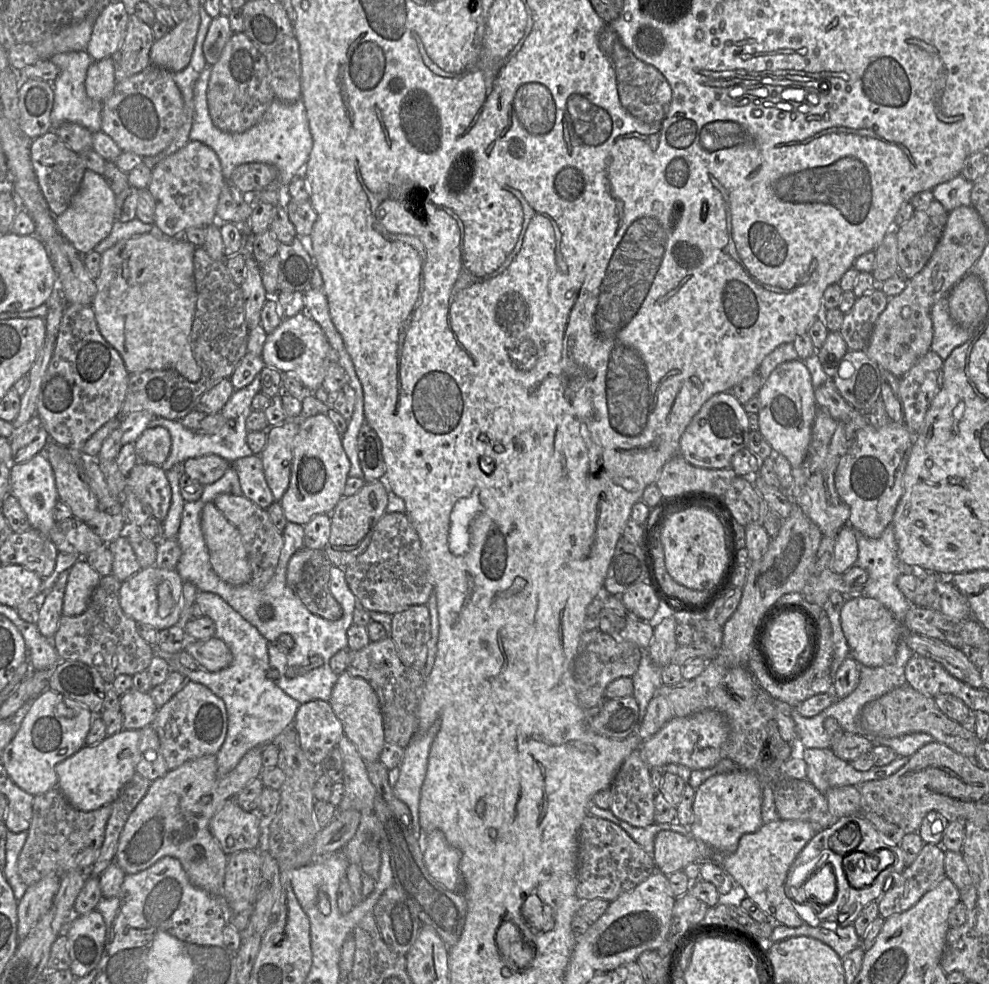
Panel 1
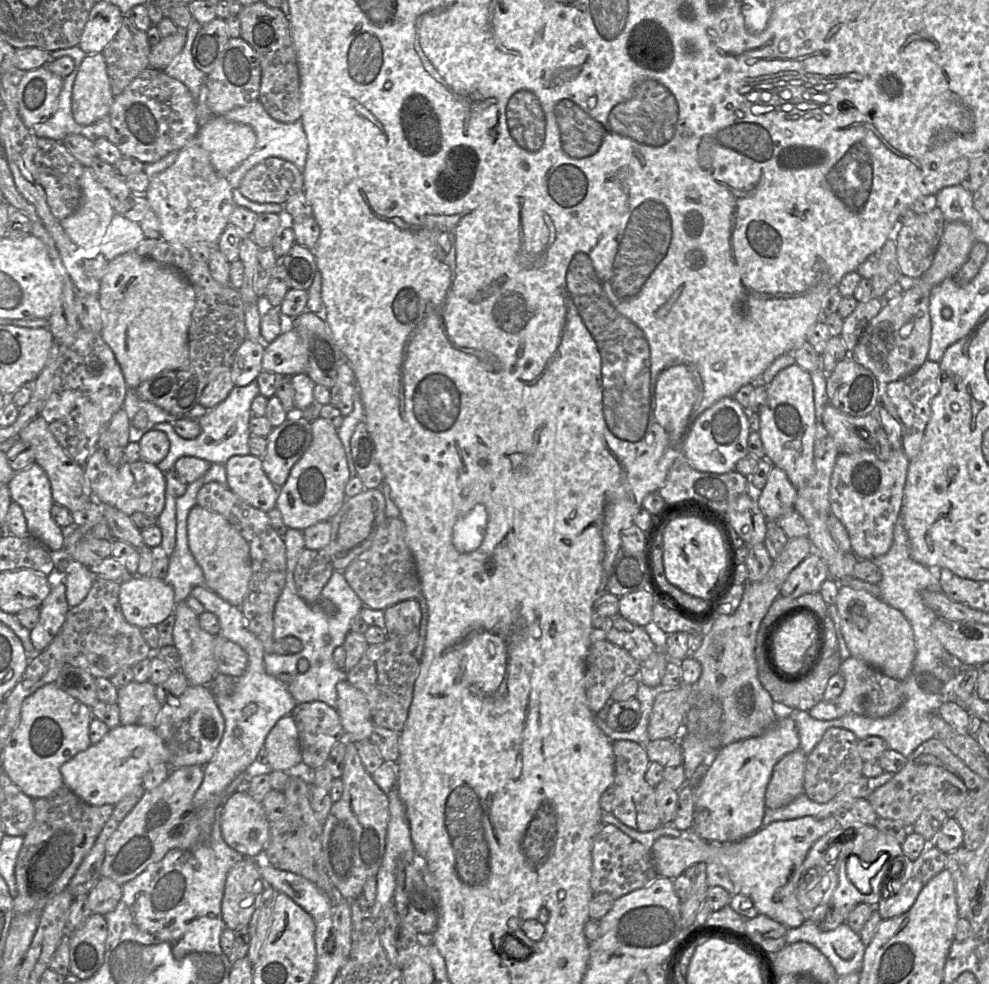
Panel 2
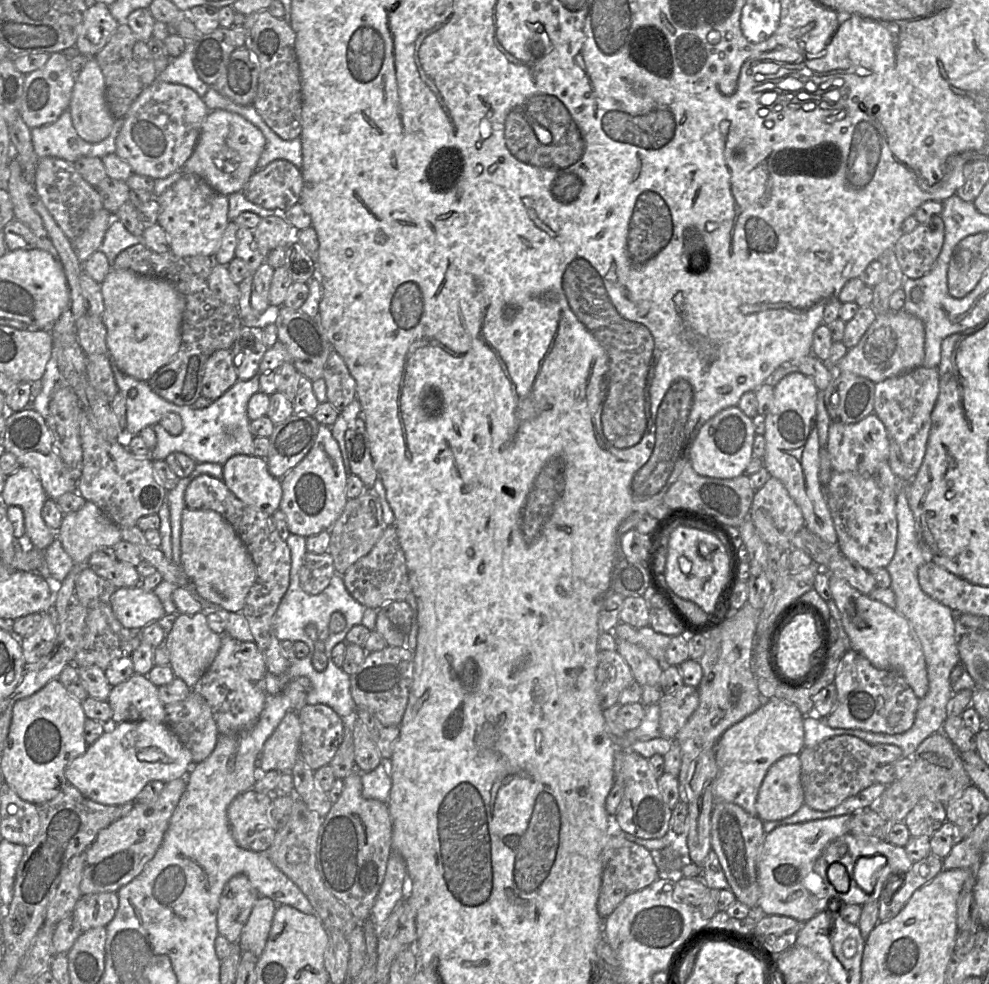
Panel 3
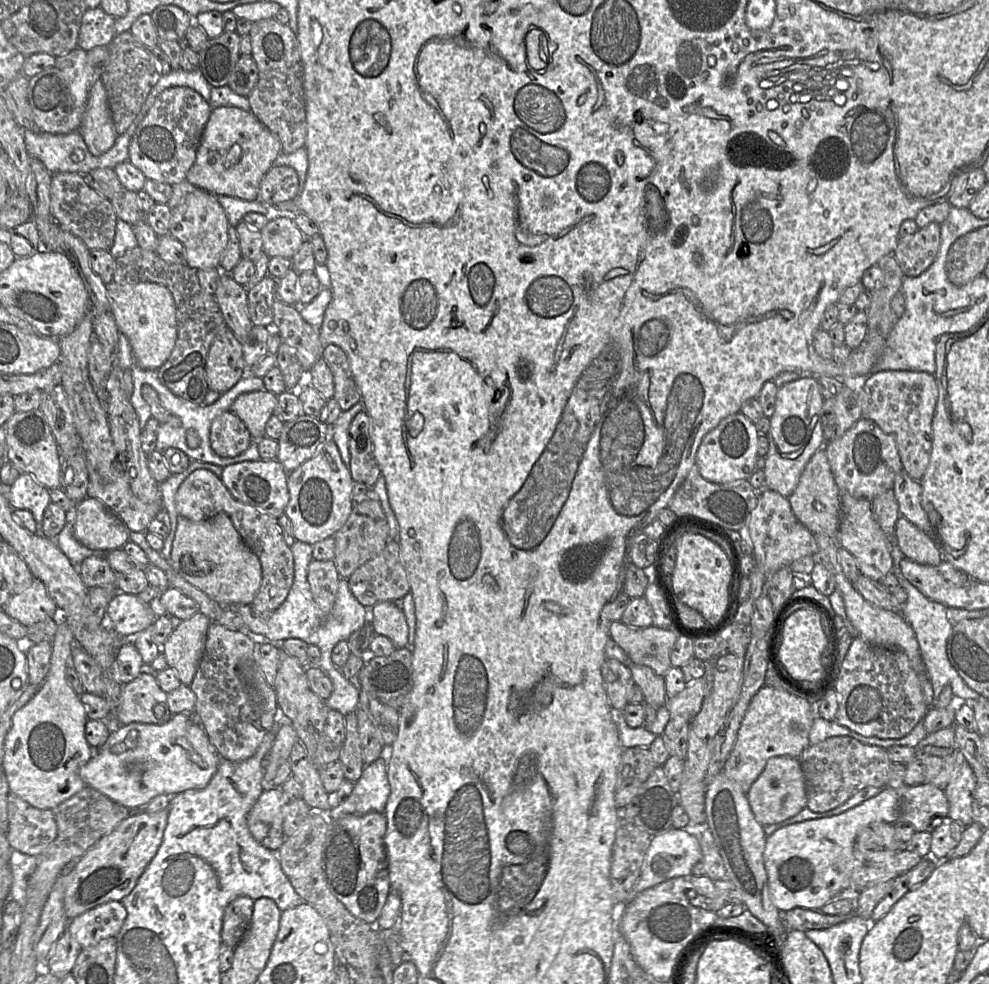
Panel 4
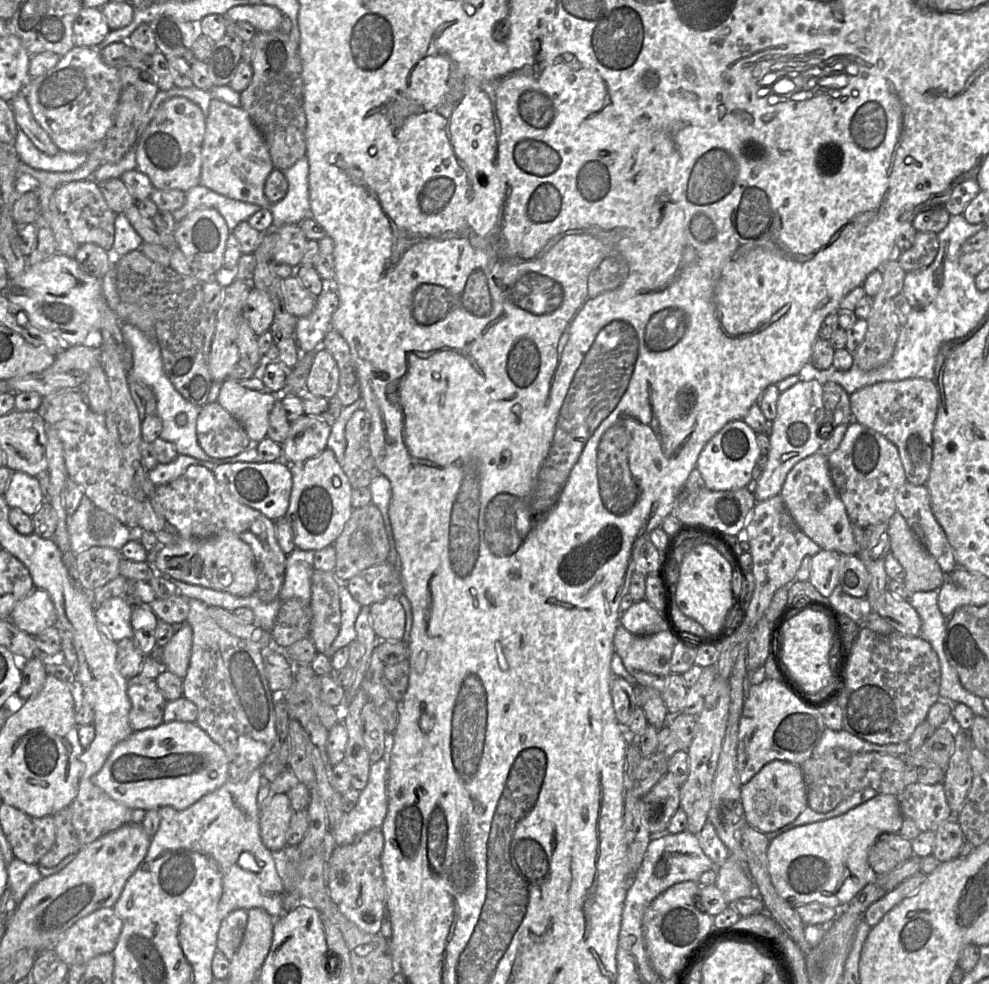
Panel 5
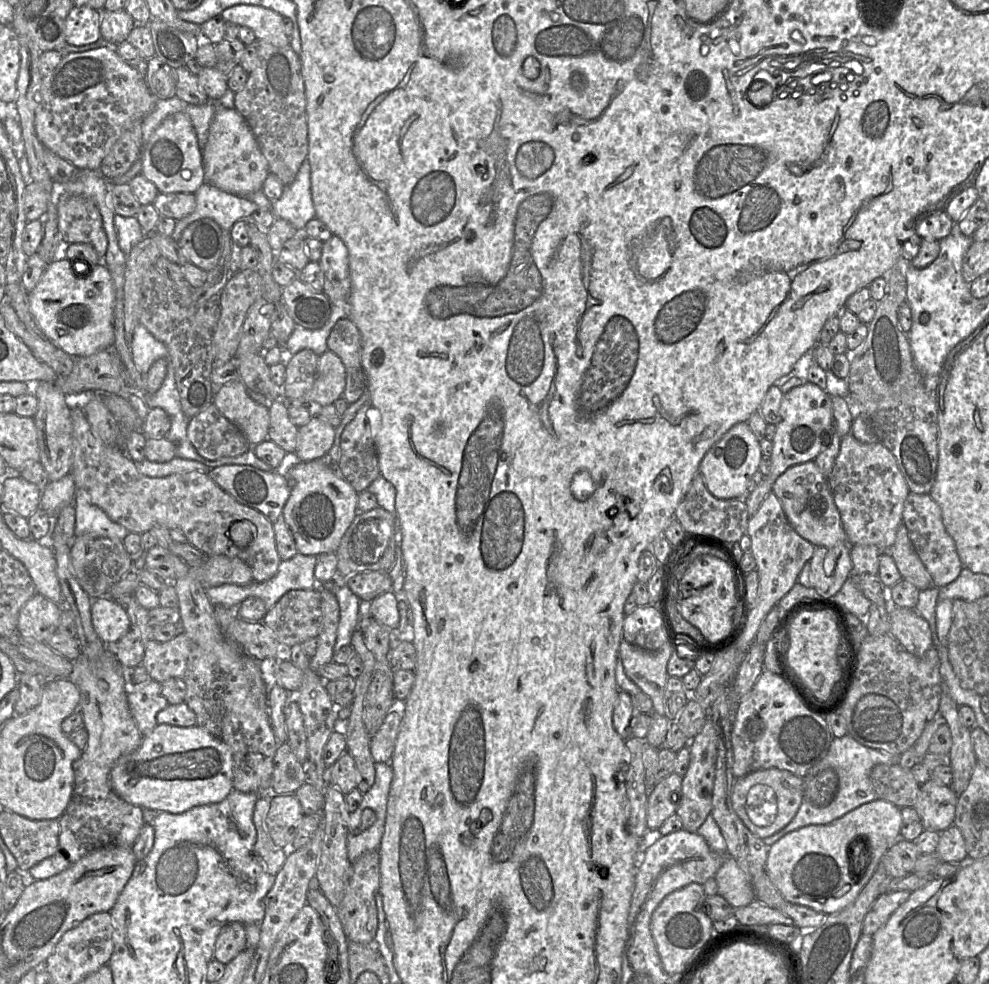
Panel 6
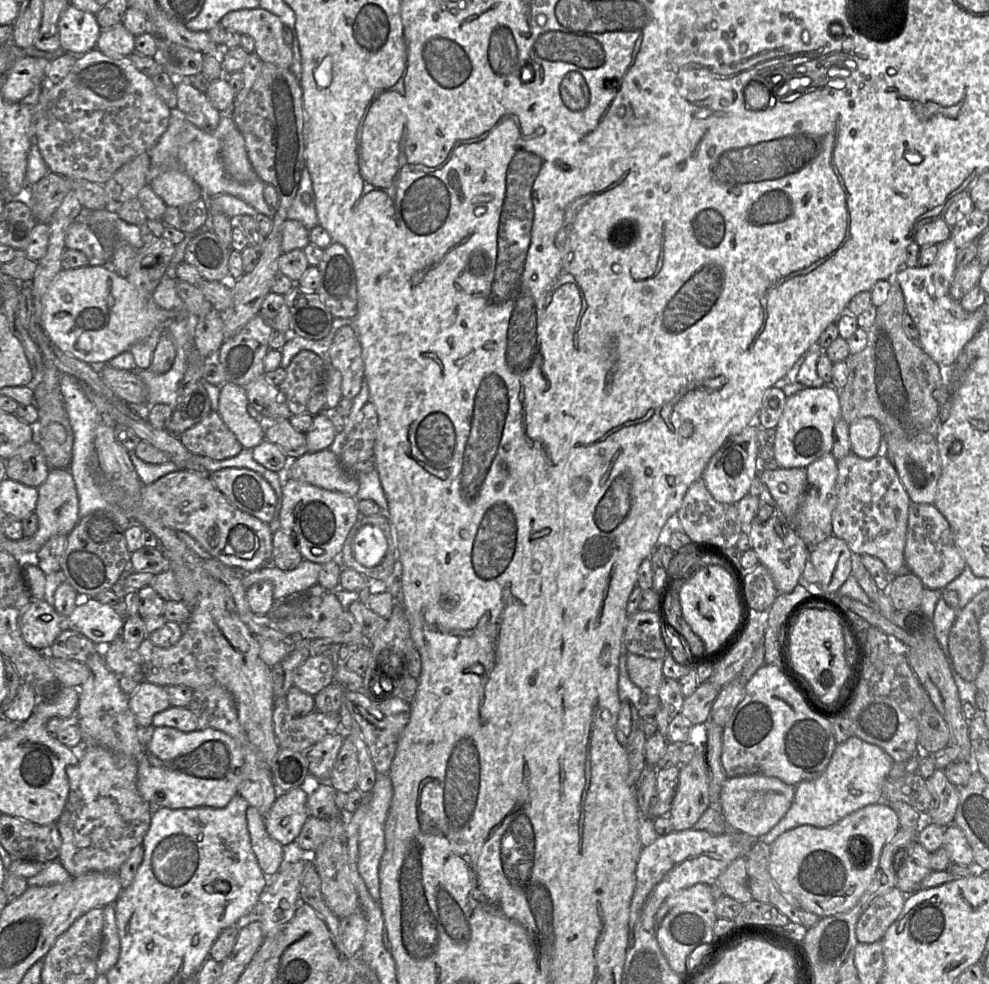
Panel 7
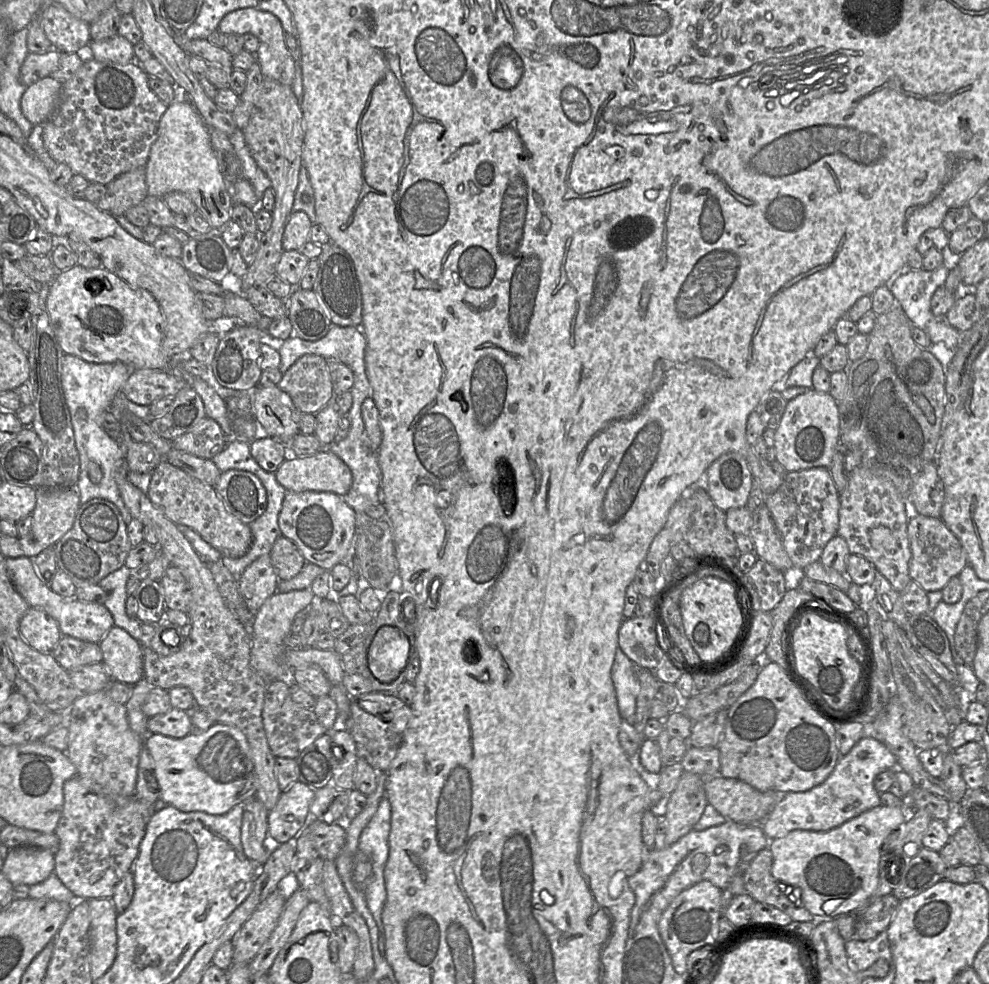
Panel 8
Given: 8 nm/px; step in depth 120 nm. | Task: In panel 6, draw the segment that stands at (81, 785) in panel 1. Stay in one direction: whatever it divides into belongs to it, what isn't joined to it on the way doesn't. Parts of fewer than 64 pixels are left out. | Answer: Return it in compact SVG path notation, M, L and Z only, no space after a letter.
M157 724L150 734L143 736L135 751L118 759L110 772L110 782L116 794L133 805L178 814L195 806L219 803L228 796L234 789L233 757L226 743L200 726Z

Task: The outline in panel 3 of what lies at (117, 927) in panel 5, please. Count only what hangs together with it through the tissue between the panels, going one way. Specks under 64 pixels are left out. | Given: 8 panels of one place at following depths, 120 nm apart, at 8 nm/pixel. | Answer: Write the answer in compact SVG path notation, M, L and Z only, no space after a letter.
M117 892L83 895L72 915L84 932L96 927L106 927L113 920L118 907Z

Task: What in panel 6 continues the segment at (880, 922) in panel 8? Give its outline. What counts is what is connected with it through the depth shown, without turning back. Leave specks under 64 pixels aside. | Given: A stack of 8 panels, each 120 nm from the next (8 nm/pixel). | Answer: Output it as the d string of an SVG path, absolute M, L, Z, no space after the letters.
M895 891L881 894L864 918L862 934L873 936L892 914L910 897L912 892Z

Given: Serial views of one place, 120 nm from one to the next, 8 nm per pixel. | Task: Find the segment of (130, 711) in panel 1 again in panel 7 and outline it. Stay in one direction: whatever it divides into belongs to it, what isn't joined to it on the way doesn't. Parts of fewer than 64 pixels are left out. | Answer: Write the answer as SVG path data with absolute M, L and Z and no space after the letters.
M147 681L129 695L129 705L139 728L152 726L153 716L171 706L166 688Z

